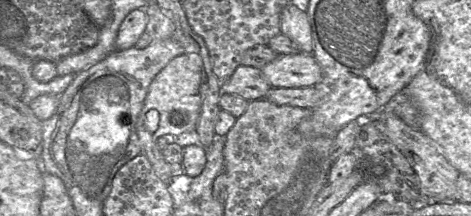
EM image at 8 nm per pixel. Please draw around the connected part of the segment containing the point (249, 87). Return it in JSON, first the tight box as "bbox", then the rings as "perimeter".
{"bbox":[222,65,271,101],"perimeter":[[[240,65],[238,66],[232,76],[224,83],[222,83],[223,93],[238,95],[249,101],[266,98],[271,86],[262,71],[259,68]]]}

